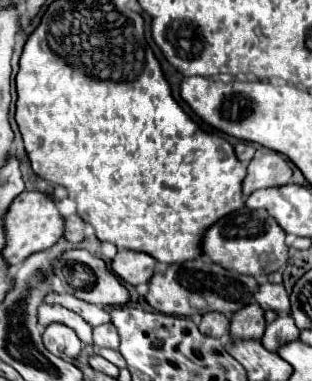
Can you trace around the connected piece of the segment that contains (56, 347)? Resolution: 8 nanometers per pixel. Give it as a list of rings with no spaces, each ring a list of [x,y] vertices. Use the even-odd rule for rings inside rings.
[[[50,324],[42,334],[44,346],[56,356],[76,358],[82,350],[82,342],[76,332],[64,324]]]

